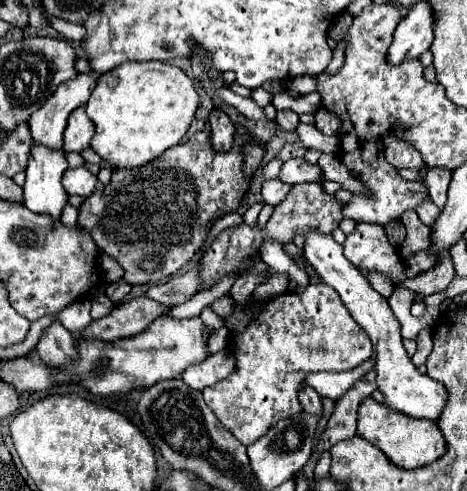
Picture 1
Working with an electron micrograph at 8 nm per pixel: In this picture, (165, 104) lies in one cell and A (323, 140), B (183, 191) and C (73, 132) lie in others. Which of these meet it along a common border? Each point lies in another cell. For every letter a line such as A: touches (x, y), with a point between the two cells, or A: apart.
A: apart
B: touches (149, 161)
C: touches (92, 123)

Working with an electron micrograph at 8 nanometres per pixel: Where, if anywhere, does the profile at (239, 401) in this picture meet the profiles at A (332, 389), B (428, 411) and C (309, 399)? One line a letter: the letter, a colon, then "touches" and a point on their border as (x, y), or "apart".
A: touches (336, 371)
B: touches (351, 315)
C: touches (298, 396)

